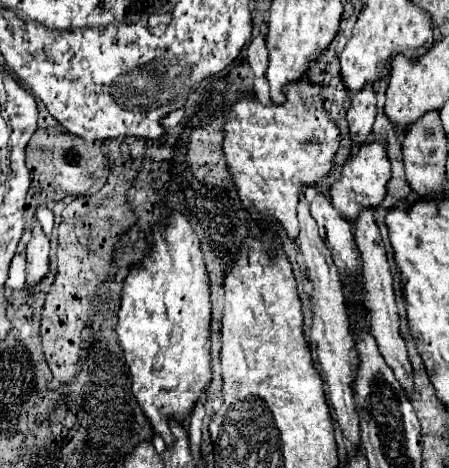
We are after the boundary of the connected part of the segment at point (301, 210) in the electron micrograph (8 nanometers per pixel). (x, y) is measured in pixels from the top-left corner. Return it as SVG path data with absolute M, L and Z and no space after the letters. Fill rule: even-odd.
M302 194L298 202L298 220L300 220L300 234L298 234L298 252L300 260L304 262L306 268L306 286L310 290L310 302L312 302L312 326L310 326L310 340L316 342L316 352L318 352L318 362L322 366L326 386L328 386L328 396L332 402L332 408L336 412L338 424L344 432L344 436L356 446L360 444L360 428L356 420L356 404L352 404L352 392L348 384L352 382L352 334L350 334L350 322L344 306L344 292L342 292L342 282L338 268L330 256L328 246L324 244L322 236L318 234L318 224L310 214L308 200Z

